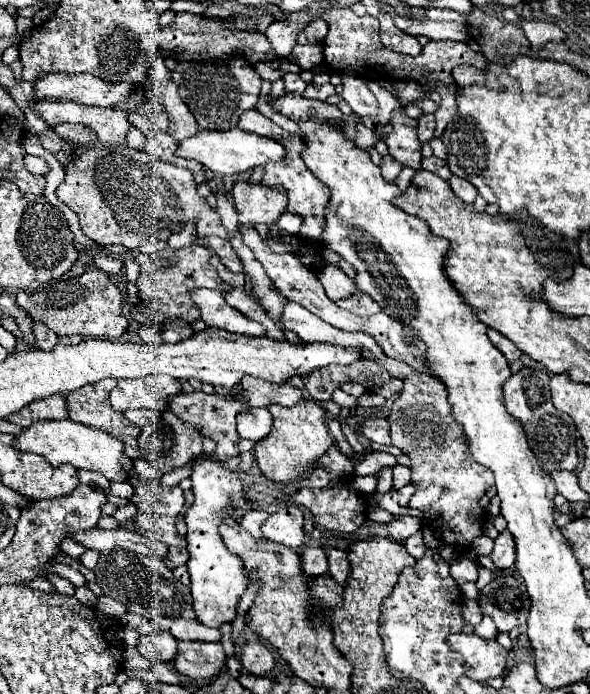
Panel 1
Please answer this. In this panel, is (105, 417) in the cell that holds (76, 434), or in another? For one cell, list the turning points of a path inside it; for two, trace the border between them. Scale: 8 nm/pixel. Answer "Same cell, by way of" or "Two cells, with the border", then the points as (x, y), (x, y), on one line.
Two cells, with the border (68, 418), (79, 424), (97, 427), (105, 431), (110, 437), (119, 439), (123, 443), (126, 457), (133, 460)

